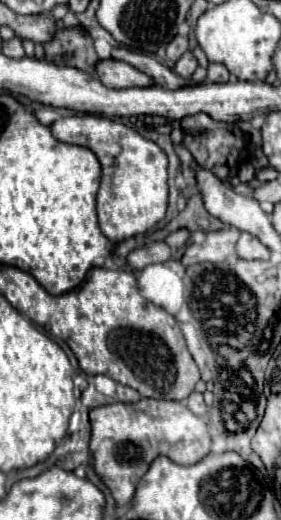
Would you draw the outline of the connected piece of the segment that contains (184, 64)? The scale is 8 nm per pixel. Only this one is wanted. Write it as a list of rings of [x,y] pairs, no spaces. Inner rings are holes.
[[[185,52],[185,54],[179,58],[179,62],[173,66],[173,72],[179,74],[181,78],[191,78],[191,74],[195,72],[197,66],[199,66],[199,64],[197,64],[195,56],[193,56],[191,52]]]

